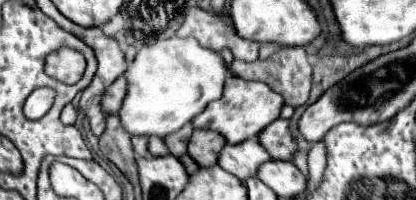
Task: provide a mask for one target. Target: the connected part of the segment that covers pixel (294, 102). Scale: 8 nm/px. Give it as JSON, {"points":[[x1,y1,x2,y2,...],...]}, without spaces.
{"points":[[283,47,279,49,277,53,273,53,269,59,265,61,253,61,253,63,245,63,245,61,233,61,231,65,231,71,243,79,249,79,249,81,263,81,267,83,275,93,283,95,285,103,291,105,291,107,297,107,297,105,303,105,309,97,309,89,311,89,311,63,307,59,307,53,305,49,301,47]]}

